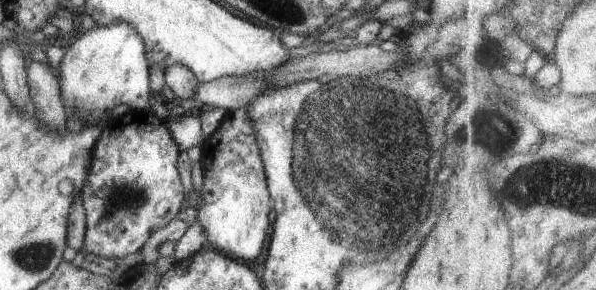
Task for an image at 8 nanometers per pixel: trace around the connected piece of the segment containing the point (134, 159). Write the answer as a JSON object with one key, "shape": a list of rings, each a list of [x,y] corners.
{"shape":[[[130,110],[108,122],[92,151],[87,181],[81,191],[86,213],[85,245],[77,253],[89,253],[101,259],[123,259],[139,252],[153,231],[163,229],[177,218],[185,201],[185,189],[177,168],[180,152],[165,120],[157,118],[152,111]]]}

